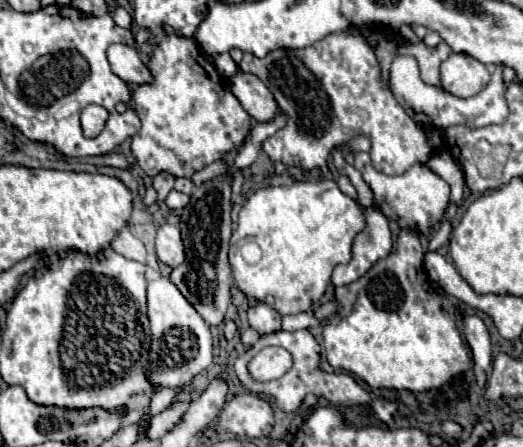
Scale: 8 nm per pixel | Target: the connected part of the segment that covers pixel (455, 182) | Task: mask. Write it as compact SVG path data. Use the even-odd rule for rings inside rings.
M439 149L433 159L429 159L427 167L431 171L435 171L441 179L445 179L451 187L451 201L453 203L459 203L461 197L463 197L463 187L465 187L465 177L463 177L463 171L459 167L459 163L449 155L449 151L445 149Z

